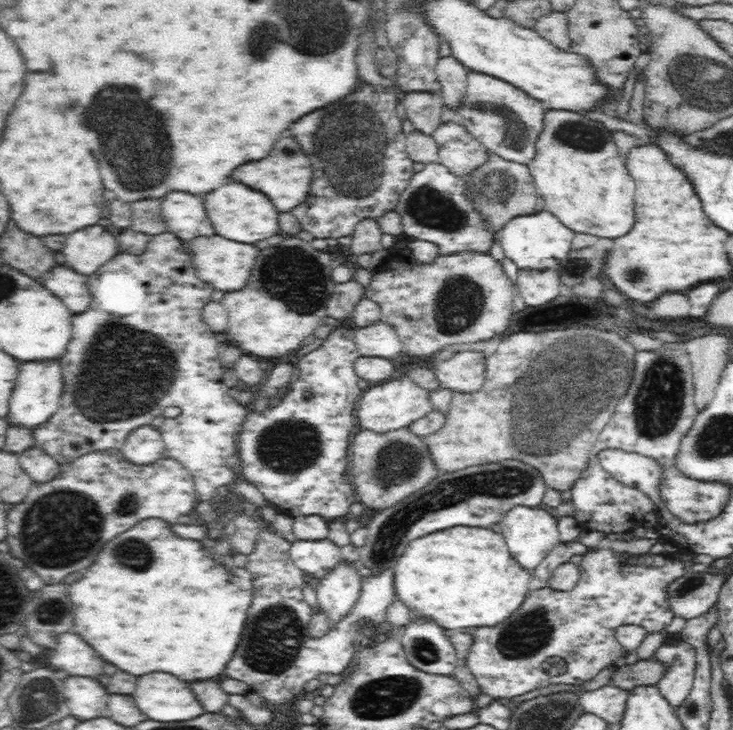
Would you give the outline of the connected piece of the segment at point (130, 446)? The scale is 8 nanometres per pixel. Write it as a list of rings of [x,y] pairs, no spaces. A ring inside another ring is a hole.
[[[148,425],[136,428],[136,431],[128,435],[121,451],[124,459],[141,467],[162,459],[164,449],[163,436],[159,430]]]

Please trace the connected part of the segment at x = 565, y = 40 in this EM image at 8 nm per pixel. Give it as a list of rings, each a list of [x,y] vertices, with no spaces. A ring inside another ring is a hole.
[[[550,11],[536,20],[532,29],[550,44],[562,51],[568,51],[571,40],[568,34],[568,19],[565,13]]]

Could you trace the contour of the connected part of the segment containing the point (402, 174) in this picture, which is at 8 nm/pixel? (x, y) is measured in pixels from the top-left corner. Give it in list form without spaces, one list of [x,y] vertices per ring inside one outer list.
[[[360,84],[352,95],[348,95],[332,108],[322,108],[312,112],[312,116],[304,116],[284,132],[284,136],[296,136],[304,152],[312,154],[316,160],[314,182],[311,184],[308,200],[291,212],[300,221],[302,228],[310,232],[314,238],[340,238],[351,236],[356,224],[366,218],[379,219],[386,212],[395,210],[400,195],[408,188],[414,176],[414,163],[406,153],[407,134],[402,131],[402,119],[396,113],[401,94],[395,89],[376,89],[372,85]]]

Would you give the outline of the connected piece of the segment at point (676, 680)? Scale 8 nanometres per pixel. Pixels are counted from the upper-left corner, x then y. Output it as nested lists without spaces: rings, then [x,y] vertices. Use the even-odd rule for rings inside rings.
[[[678,640],[659,645],[654,657],[669,666],[656,689],[675,710],[682,706],[692,690],[696,651],[688,643]]]

